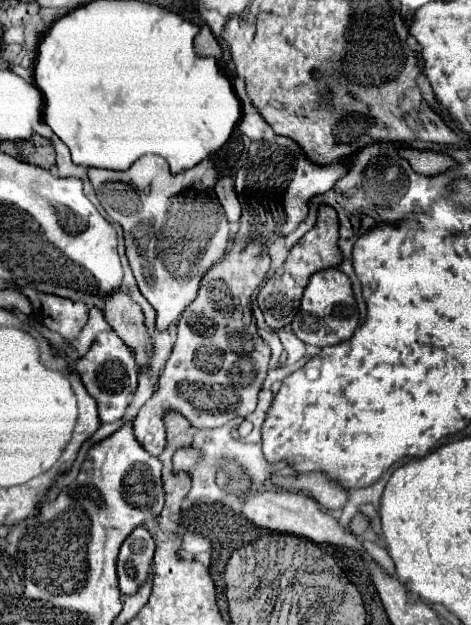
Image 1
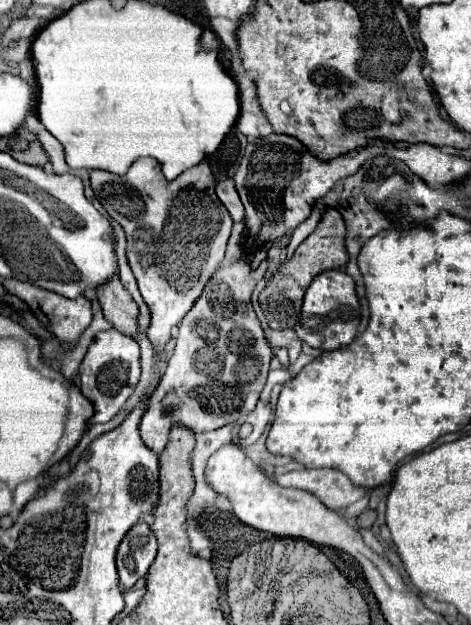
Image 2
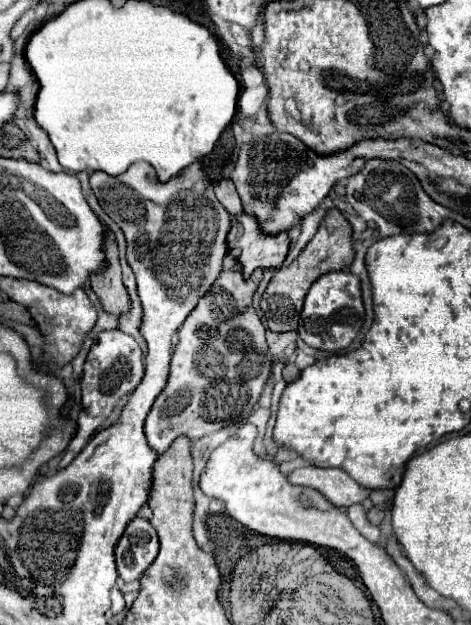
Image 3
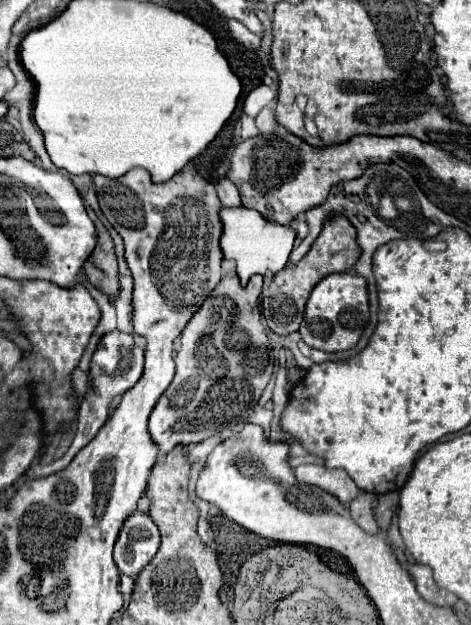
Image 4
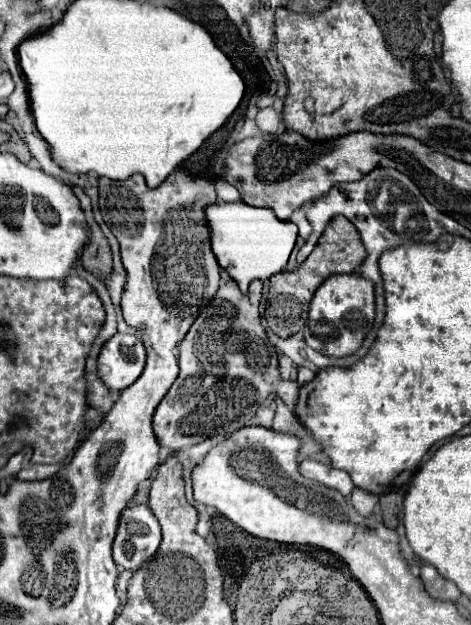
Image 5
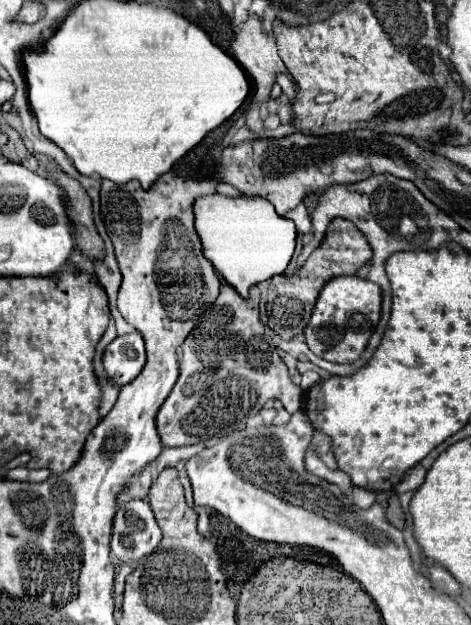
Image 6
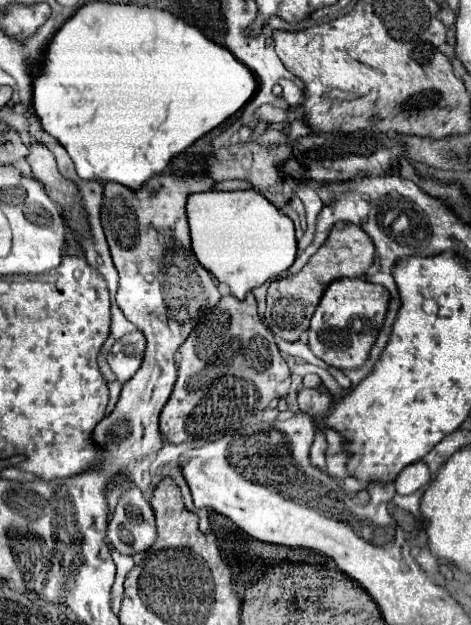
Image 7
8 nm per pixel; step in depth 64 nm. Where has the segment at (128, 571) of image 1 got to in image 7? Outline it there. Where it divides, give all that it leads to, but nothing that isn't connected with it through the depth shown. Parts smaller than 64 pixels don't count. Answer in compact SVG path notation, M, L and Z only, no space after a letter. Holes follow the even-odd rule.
M128 478L116 482L126 488L126 494L120 498L114 514L108 524L110 544L126 556L148 552L148 548L156 542L156 524L150 502L142 496L142 492L128 484Z

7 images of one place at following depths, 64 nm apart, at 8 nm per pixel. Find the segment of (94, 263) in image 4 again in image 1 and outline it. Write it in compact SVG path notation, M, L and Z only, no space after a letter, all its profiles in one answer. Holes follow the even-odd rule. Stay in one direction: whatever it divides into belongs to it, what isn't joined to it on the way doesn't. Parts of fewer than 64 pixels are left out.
M118 290L106 300L104 316L112 330L124 340L124 344L132 348L138 370L146 368L148 356L152 356L152 338L144 328L142 308L134 300L130 300L122 290Z

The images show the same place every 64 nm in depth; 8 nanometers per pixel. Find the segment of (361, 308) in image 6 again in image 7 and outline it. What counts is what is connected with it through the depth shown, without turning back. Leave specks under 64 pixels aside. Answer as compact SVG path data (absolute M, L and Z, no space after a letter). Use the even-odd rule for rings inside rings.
M338 278L322 294L308 328L308 346L334 368L360 368L378 336L388 310L388 290L364 278Z

